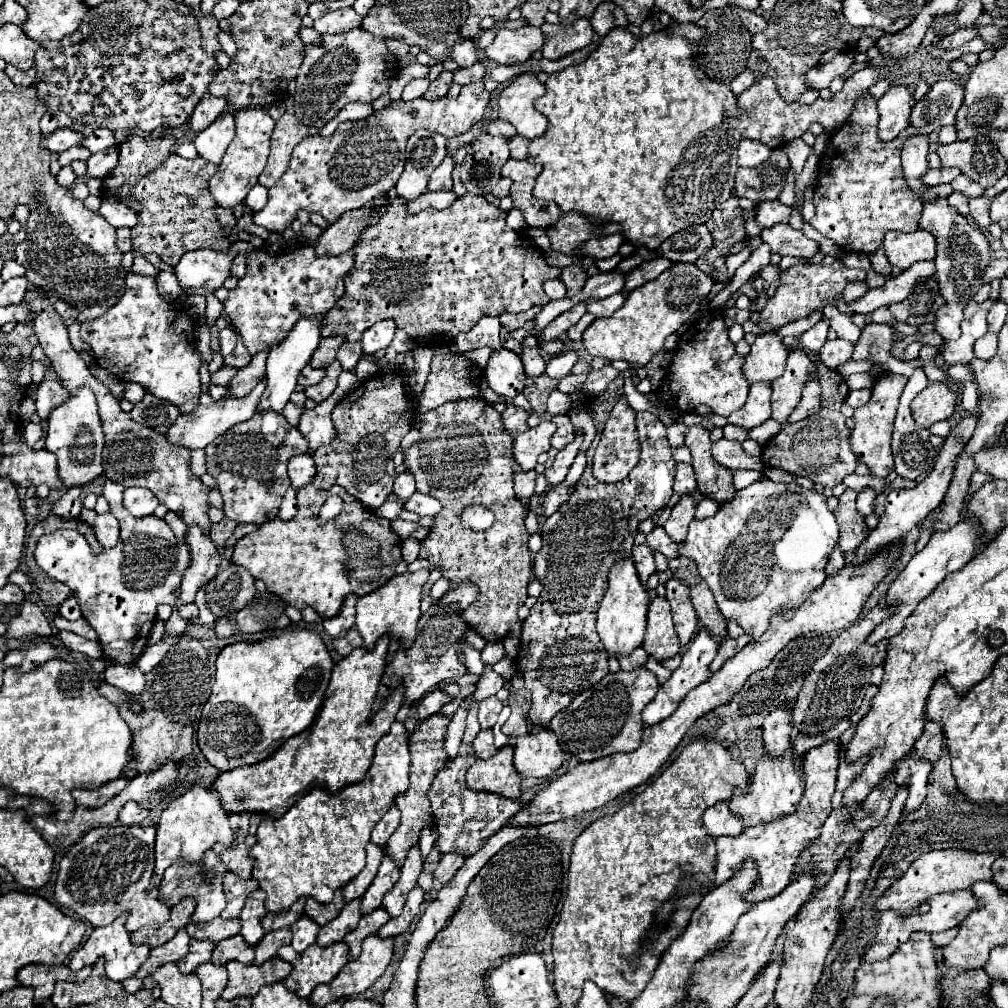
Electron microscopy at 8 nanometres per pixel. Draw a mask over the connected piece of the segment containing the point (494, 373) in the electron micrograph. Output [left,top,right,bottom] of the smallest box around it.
[484,349,526,397]

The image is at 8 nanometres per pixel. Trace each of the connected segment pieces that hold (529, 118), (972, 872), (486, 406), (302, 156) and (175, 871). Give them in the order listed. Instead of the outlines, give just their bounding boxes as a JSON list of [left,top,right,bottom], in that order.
[[500,73,548,139],[876,849,1000,915],[404,397,532,641],[252,81,490,233],[158,851,226,923]]

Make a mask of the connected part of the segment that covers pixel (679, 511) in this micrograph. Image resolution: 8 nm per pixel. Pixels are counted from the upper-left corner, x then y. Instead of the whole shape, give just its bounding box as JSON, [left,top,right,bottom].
[664,495,694,543]

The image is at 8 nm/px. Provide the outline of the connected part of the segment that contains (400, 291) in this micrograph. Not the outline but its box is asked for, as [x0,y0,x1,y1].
[320,195,560,347]

